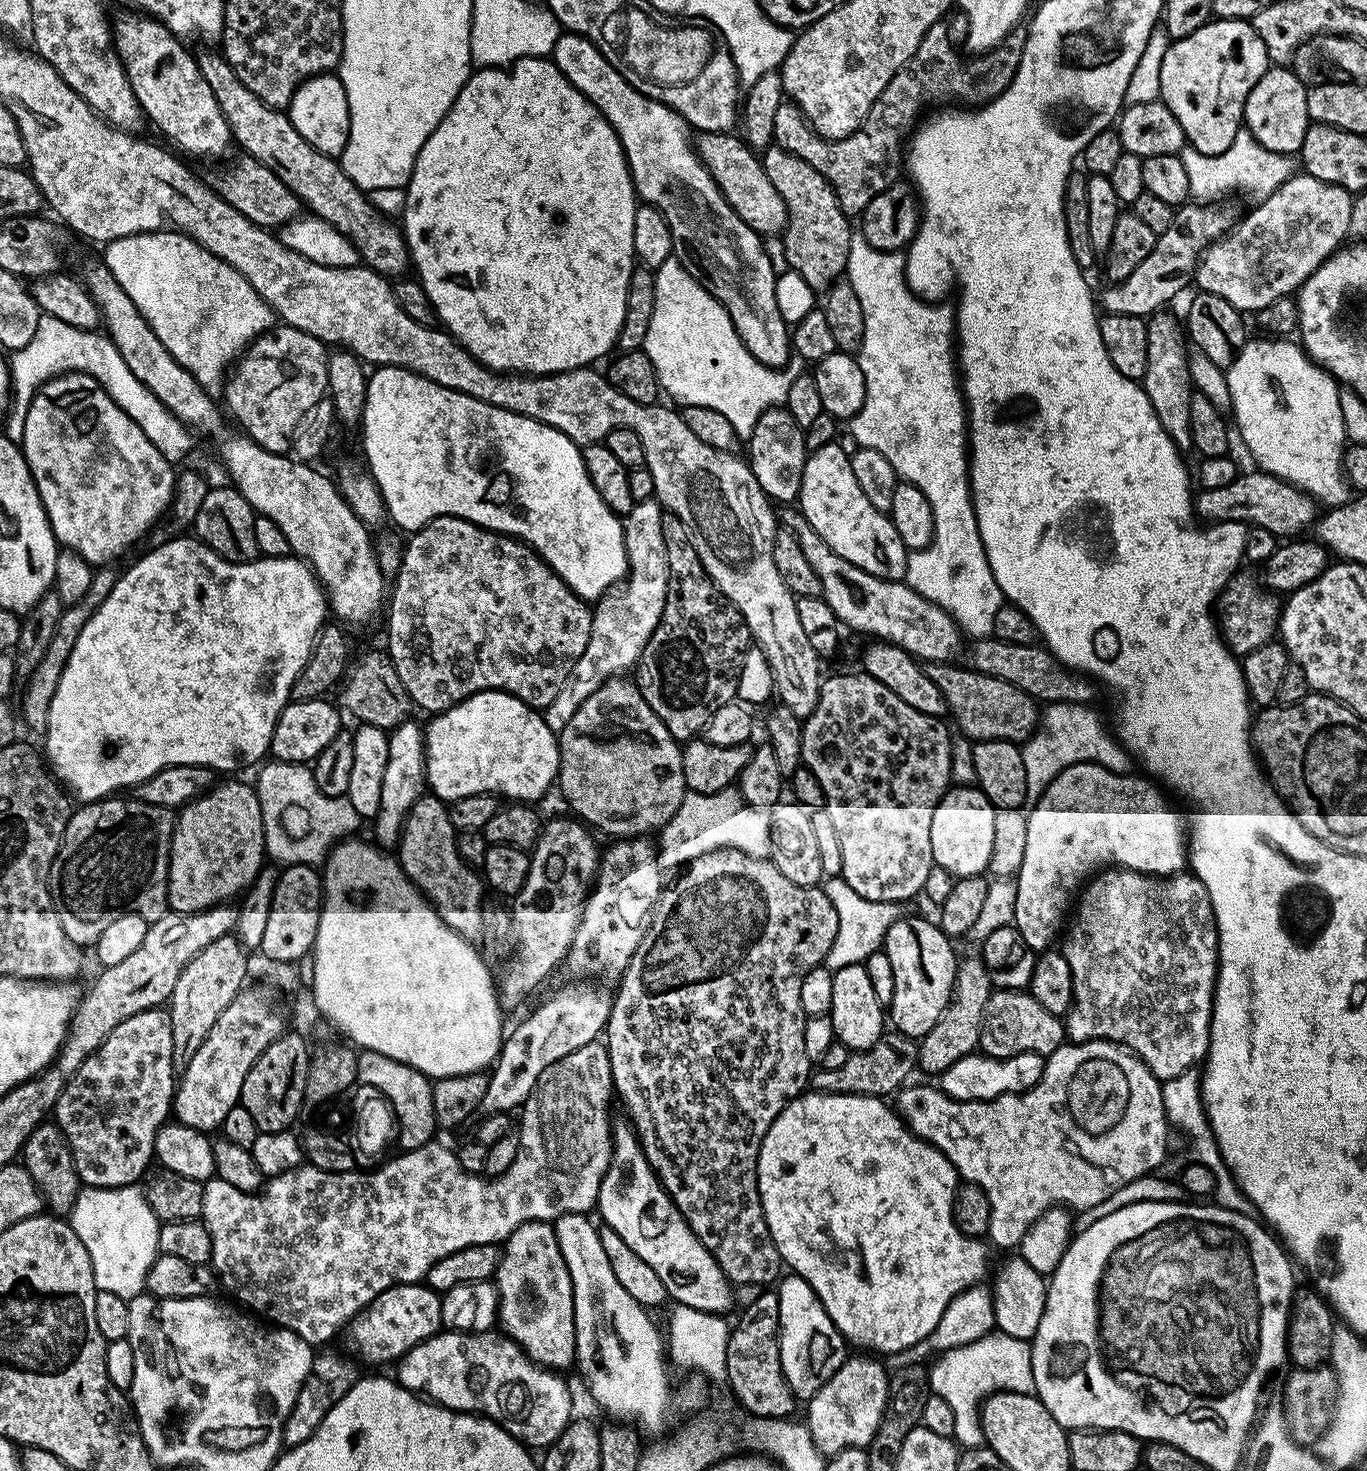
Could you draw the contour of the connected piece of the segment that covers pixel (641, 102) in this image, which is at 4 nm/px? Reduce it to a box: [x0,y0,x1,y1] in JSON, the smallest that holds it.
[550,34,794,369]

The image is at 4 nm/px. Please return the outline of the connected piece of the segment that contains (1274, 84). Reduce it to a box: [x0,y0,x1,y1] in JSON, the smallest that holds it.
[1243,66,1310,156]

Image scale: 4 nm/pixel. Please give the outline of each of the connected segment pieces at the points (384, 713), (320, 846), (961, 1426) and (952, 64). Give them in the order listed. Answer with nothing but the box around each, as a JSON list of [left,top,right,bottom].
[[339,651,413,730],[254,759,362,866],[930,1330,1035,1449],[774,22,1028,217]]

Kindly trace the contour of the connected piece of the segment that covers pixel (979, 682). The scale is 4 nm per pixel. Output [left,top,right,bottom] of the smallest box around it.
[923,662,1042,742]

